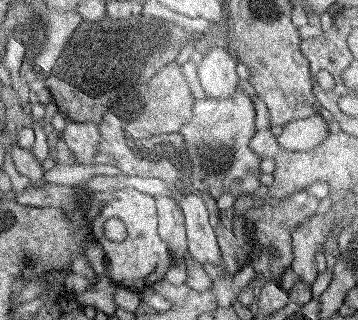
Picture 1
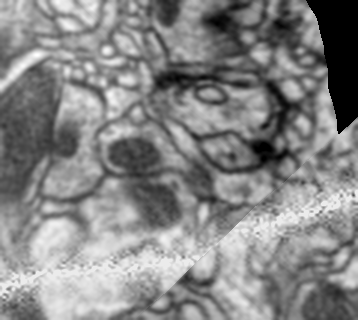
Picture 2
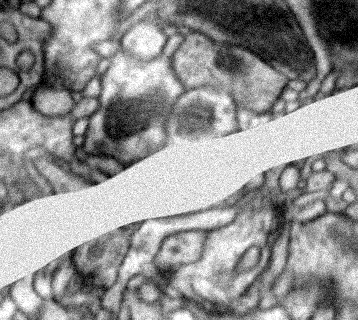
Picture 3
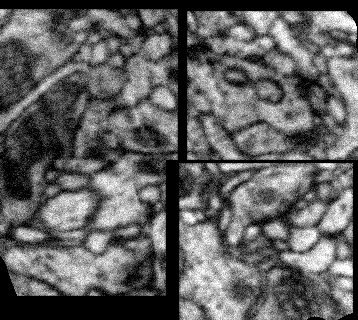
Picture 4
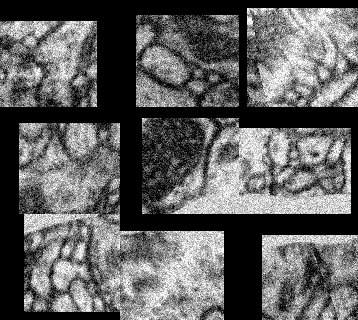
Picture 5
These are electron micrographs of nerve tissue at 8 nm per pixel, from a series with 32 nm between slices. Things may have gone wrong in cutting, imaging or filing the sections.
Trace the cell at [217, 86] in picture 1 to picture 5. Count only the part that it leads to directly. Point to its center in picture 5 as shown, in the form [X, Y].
[159, 61]

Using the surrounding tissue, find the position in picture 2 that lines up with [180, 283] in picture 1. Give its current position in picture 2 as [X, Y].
[286, 147]

